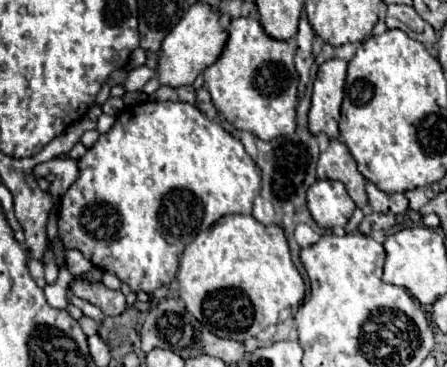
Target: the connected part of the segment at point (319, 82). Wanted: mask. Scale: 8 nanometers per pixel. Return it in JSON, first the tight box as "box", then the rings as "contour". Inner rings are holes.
{"box":[308,60,346,140],"contour":[[[328,60],[320,66],[314,80],[312,108],[308,114],[308,128],[312,134],[324,132],[330,140],[338,138],[338,120],[340,104],[344,98],[344,80],[346,80],[346,62]]]}

